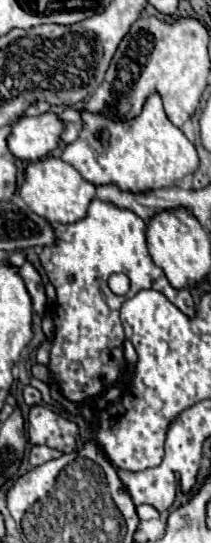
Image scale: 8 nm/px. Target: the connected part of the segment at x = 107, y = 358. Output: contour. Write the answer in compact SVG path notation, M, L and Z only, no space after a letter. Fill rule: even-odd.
M94 199L94 201L90 203L90 207L88 207L88 215L86 215L82 221L72 223L72 225L54 225L54 231L56 231L56 243L54 243L52 247L44 247L44 249L38 253L40 265L42 265L44 273L48 275L48 281L54 285L56 295L58 295L57 307L55 307L55 312L53 312L54 341L52 341L52 351L50 351L50 363L48 363L48 369L50 369L50 373L52 373L52 377L54 377L54 381L56 381L60 393L62 393L68 401L82 405L82 401L88 401L88 399L96 397L96 395L102 393L110 383L118 381L118 377L120 377L120 373L122 373L122 367L124 367L124 329L122 329L122 323L120 323L120 305L122 305L128 297L134 297L134 295L136 295L138 291L142 291L142 289L156 289L156 291L164 293L166 299L168 299L170 303L174 303L174 305L176 305L186 317L190 317L190 319L194 317L194 301L192 301L190 291L186 291L186 289L182 289L182 291L172 289L170 283L168 283L168 279L166 279L166 275L162 273L162 269L154 265L154 261L152 261L152 257L150 257L150 253L148 253L148 249L146 249L146 223L144 223L134 211L118 209L118 207L110 205L110 203L102 203L100 199ZM112 273L124 273L124 275L128 275L128 279L130 279L130 291L128 291L126 295L118 297L118 295L114 295L114 293L108 289L108 277L110 277Z

